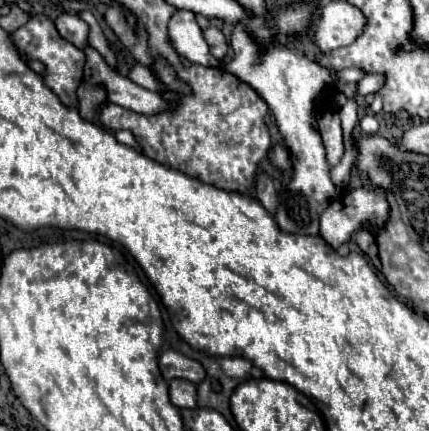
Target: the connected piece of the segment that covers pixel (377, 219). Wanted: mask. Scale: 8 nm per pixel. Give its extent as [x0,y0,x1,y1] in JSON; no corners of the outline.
[321,187,389,249]

